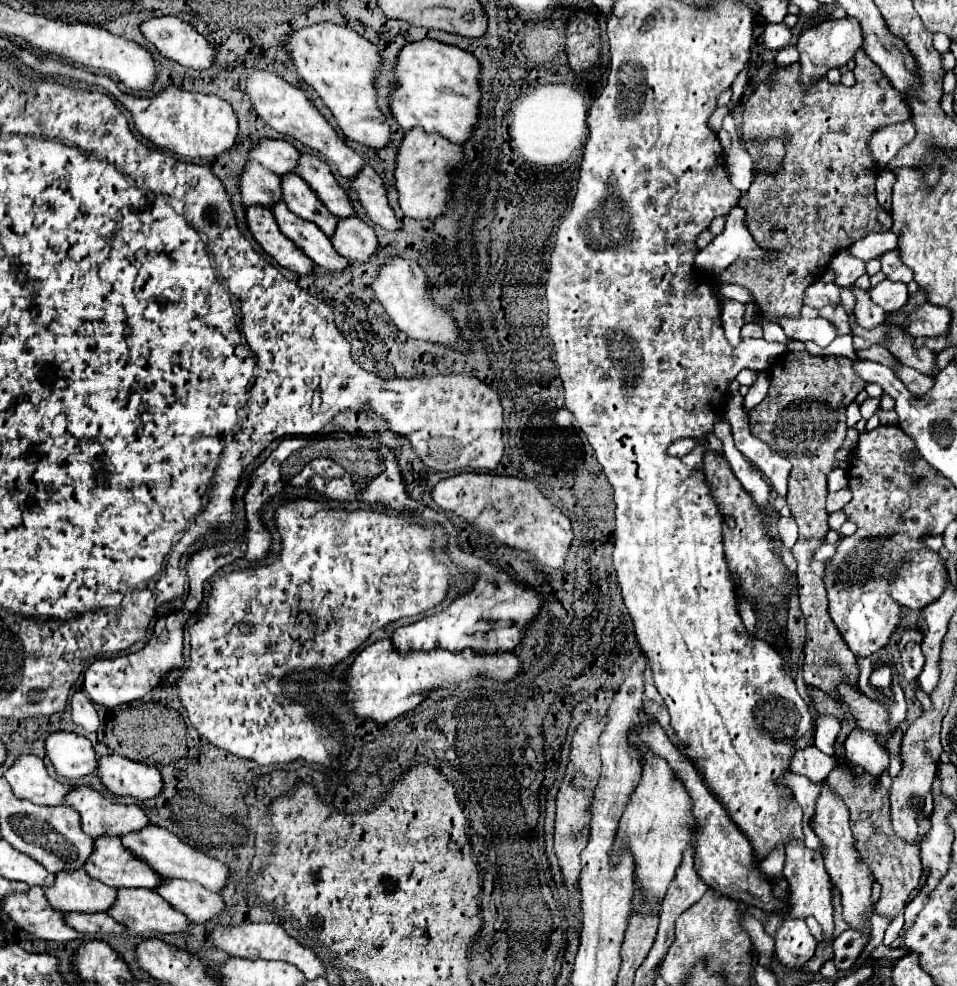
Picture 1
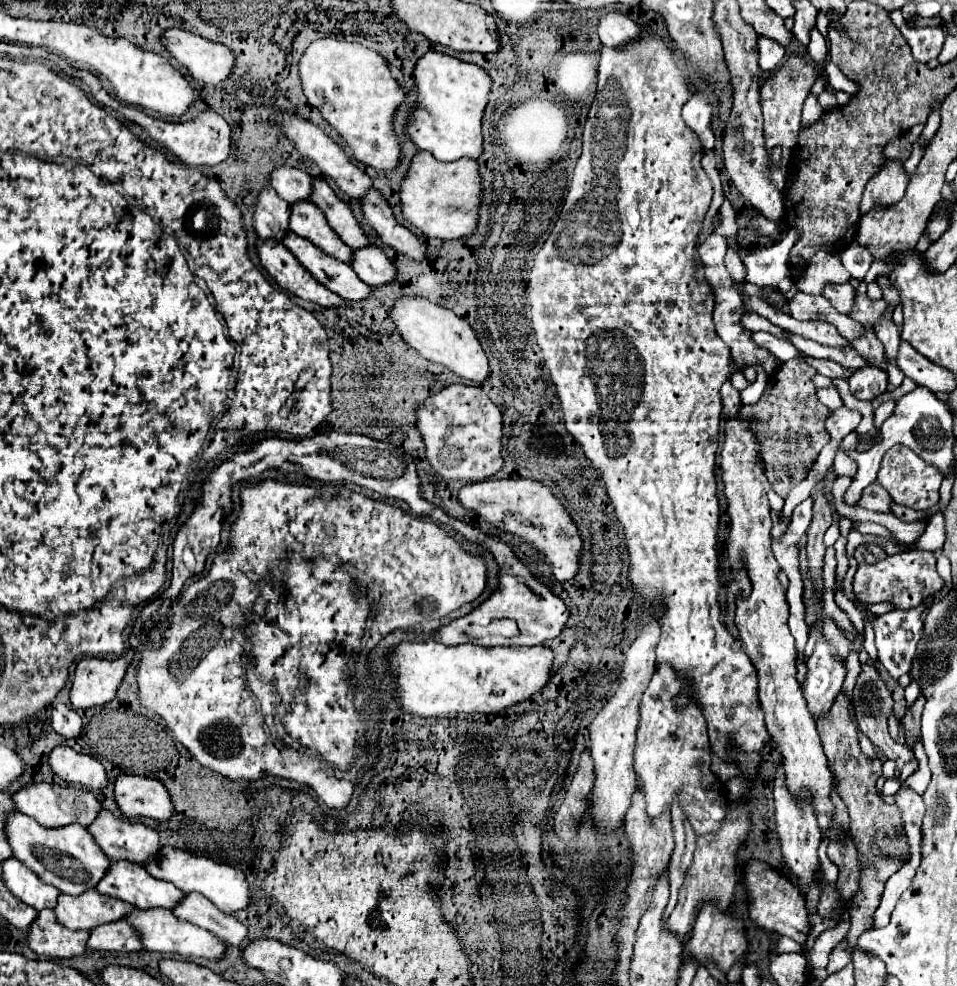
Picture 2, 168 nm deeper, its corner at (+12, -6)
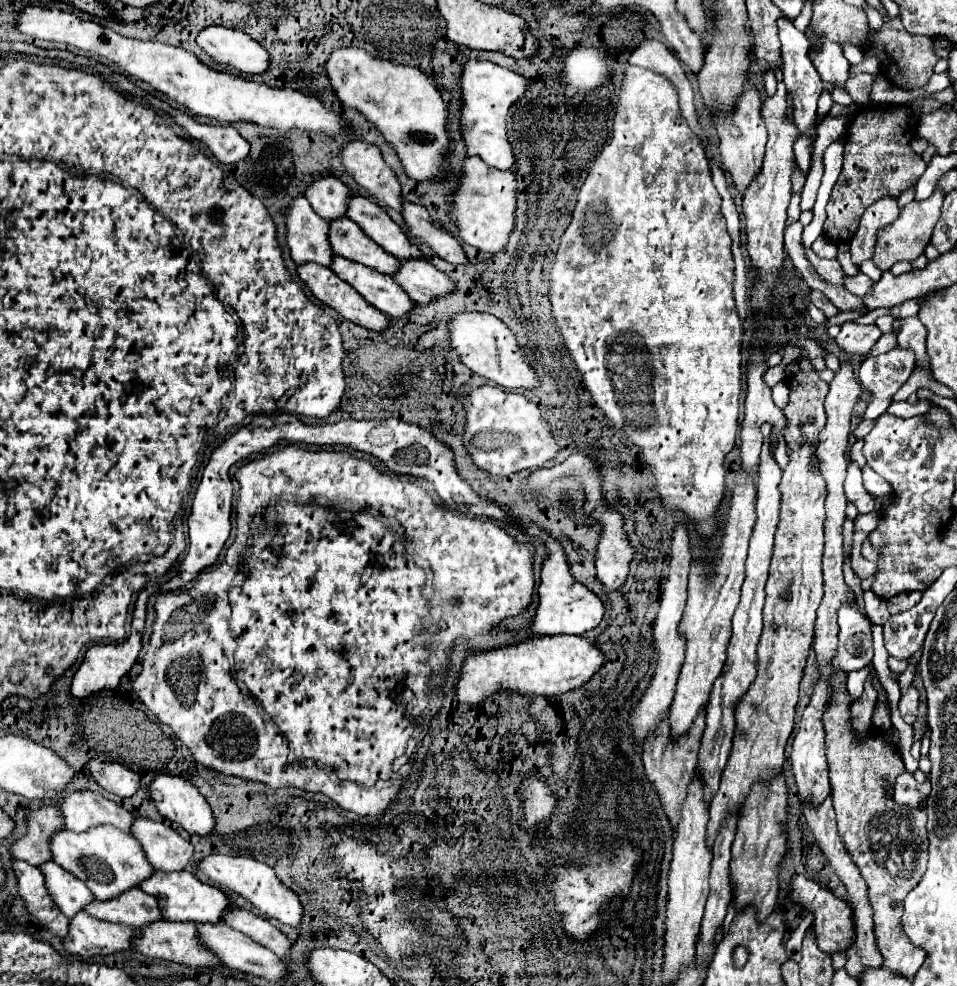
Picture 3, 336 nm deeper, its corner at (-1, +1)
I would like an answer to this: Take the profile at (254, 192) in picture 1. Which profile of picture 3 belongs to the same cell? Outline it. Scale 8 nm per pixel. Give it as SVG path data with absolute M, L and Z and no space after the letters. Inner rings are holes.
M298 196L298 200L286 208L286 228L286 244L296 264L318 262L330 266L332 248L328 242L328 222L312 210L304 196Z

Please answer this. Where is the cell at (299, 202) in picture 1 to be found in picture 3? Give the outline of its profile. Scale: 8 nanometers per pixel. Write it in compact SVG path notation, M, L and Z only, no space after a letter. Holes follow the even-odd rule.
M350 218L330 220L330 246L340 256L374 268L382 274L394 274L398 270L398 260L382 250L374 240L370 240Z

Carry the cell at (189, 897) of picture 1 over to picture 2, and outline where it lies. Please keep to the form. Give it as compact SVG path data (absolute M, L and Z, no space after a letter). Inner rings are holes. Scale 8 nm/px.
M189 893L185 897L185 903L173 909L173 915L211 931L213 935L217 935L219 939L223 939L227 945L233 945L233 947L241 947L243 941L247 939L247 927L239 923L233 915L219 911L201 893Z

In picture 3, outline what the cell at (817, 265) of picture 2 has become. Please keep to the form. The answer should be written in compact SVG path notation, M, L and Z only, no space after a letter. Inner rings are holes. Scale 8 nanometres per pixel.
M820 236L814 244L812 244L812 250L820 256L820 258L836 258L838 256L838 246L834 242L830 242L828 238Z

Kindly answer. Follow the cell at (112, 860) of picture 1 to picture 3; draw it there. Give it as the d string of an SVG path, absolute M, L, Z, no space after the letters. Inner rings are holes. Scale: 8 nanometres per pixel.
M190 870L182 872L154 872L150 880L142 880L140 890L156 896L162 918L172 922L220 922L222 912L228 908L228 896L210 884L200 882Z

